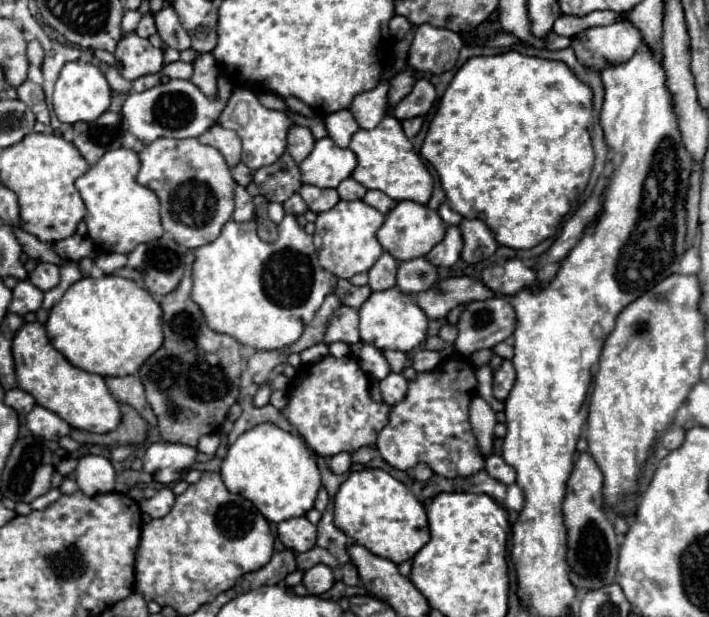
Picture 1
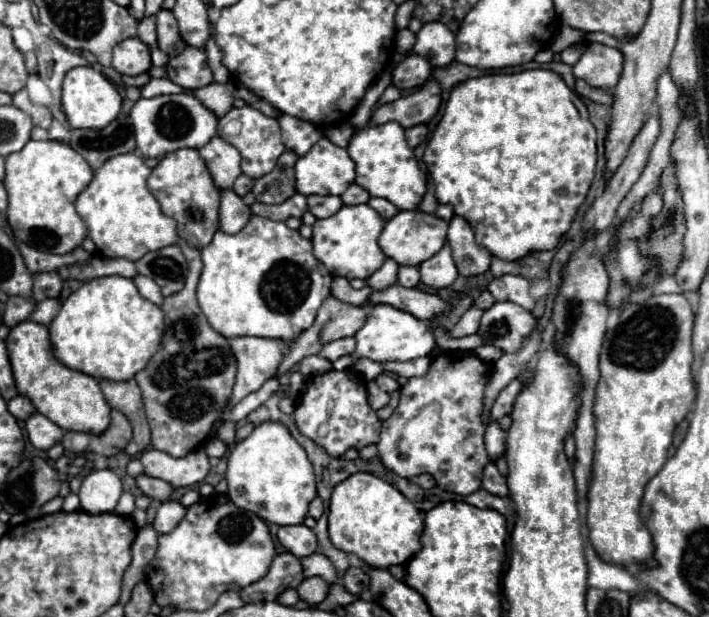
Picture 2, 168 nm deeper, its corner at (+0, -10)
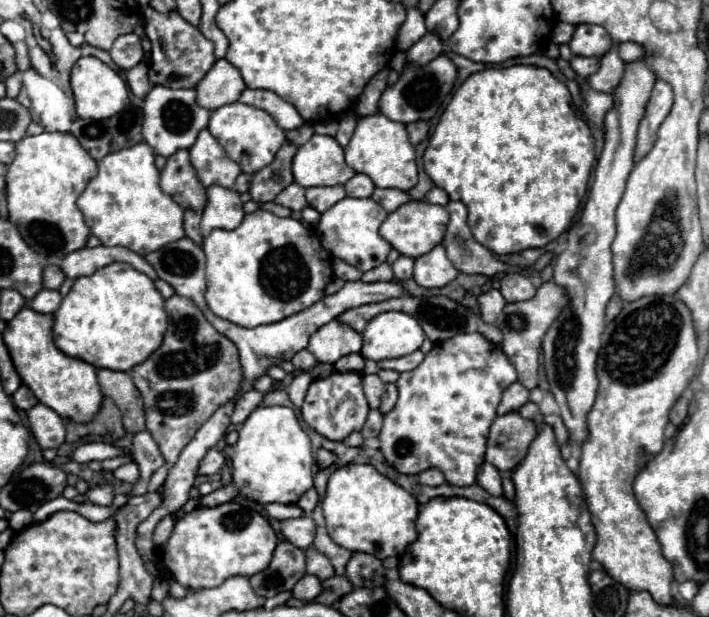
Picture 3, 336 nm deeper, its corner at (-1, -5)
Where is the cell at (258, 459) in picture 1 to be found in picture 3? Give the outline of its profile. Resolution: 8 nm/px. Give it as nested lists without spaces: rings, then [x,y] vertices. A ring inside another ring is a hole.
[[[260,404],[242,424],[232,454],[232,482],[242,498],[258,504],[296,504],[312,488],[314,454],[308,434],[300,428],[292,408]]]

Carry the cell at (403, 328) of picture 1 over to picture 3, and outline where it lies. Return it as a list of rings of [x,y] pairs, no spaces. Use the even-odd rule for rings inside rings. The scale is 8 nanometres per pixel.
[[[382,312],[374,316],[364,328],[362,336],[364,344],[360,354],[376,362],[412,354],[426,338],[418,320],[404,312]]]

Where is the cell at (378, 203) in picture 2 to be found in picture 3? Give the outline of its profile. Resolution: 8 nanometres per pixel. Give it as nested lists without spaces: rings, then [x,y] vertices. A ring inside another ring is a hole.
[[[376,188],[374,194],[372,194],[372,200],[378,202],[386,212],[394,212],[396,208],[400,208],[402,204],[406,204],[410,200],[408,192],[402,192],[402,190],[394,190],[394,188]]]

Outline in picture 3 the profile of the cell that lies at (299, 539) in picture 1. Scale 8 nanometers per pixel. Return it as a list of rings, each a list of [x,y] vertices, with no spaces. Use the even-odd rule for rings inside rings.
[[[310,516],[282,520],[280,530],[288,542],[292,542],[296,548],[302,548],[302,550],[310,548],[314,542],[314,536],[316,536],[316,526]]]

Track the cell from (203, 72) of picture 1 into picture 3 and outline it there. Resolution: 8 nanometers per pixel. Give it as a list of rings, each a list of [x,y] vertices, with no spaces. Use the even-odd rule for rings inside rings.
[[[148,6],[142,10],[142,26],[152,42],[152,58],[148,64],[150,82],[168,88],[194,88],[196,82],[200,82],[200,78],[204,78],[204,74],[214,66],[216,58],[212,42],[204,38],[196,26],[184,22],[180,14],[160,14]]]

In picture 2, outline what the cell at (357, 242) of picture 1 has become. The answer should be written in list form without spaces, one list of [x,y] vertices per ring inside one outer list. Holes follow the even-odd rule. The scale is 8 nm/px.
[[[343,205],[335,215],[315,221],[311,237],[313,253],[333,275],[345,279],[369,279],[387,259],[377,245],[383,225],[383,217],[369,205]]]

